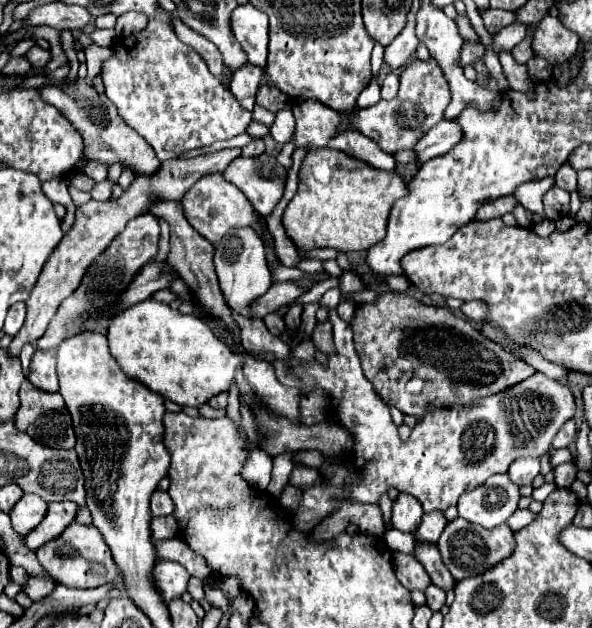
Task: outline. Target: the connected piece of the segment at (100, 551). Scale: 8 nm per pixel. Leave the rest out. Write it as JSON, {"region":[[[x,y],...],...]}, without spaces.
{"region":[[[73,523],[69,525],[59,537],[49,541],[47,545],[41,545],[35,551],[41,567],[61,585],[75,587],[75,589],[95,589],[105,583],[111,583],[117,575],[115,561],[111,557],[111,551],[107,543],[103,541],[103,535],[93,525],[81,525]]]}

